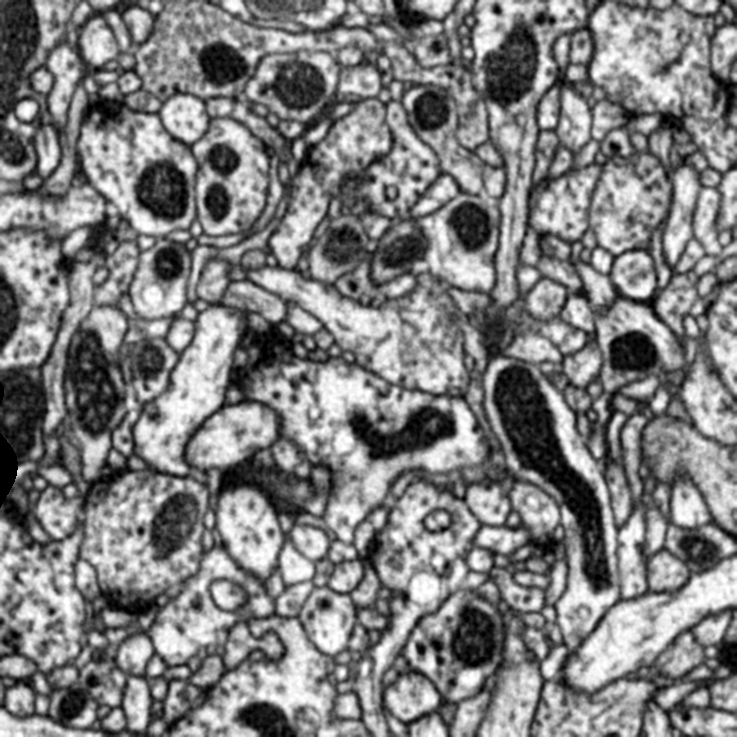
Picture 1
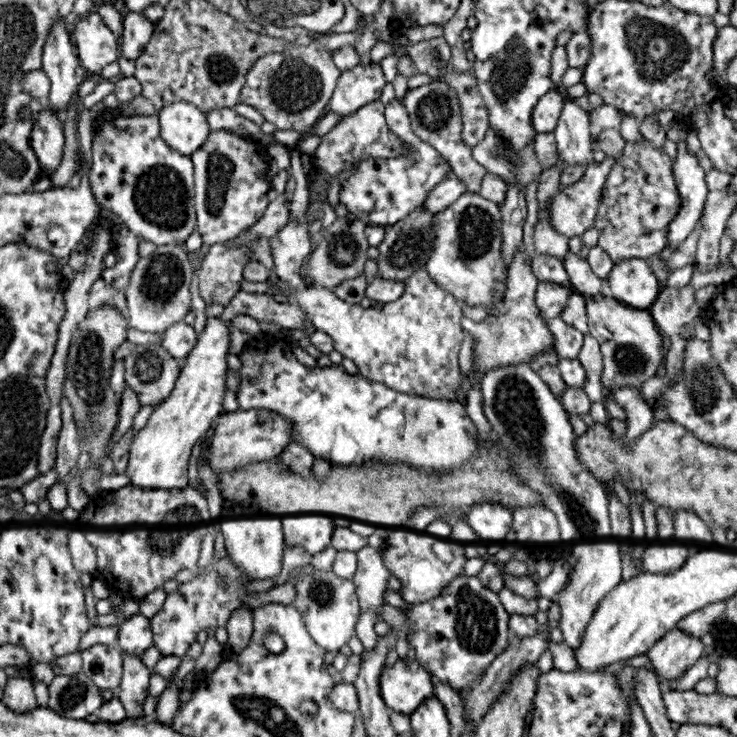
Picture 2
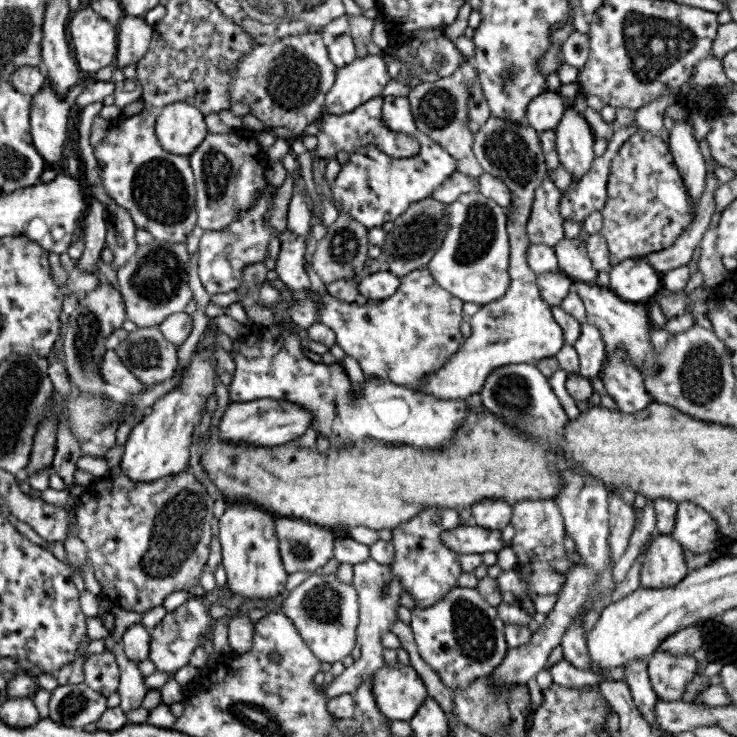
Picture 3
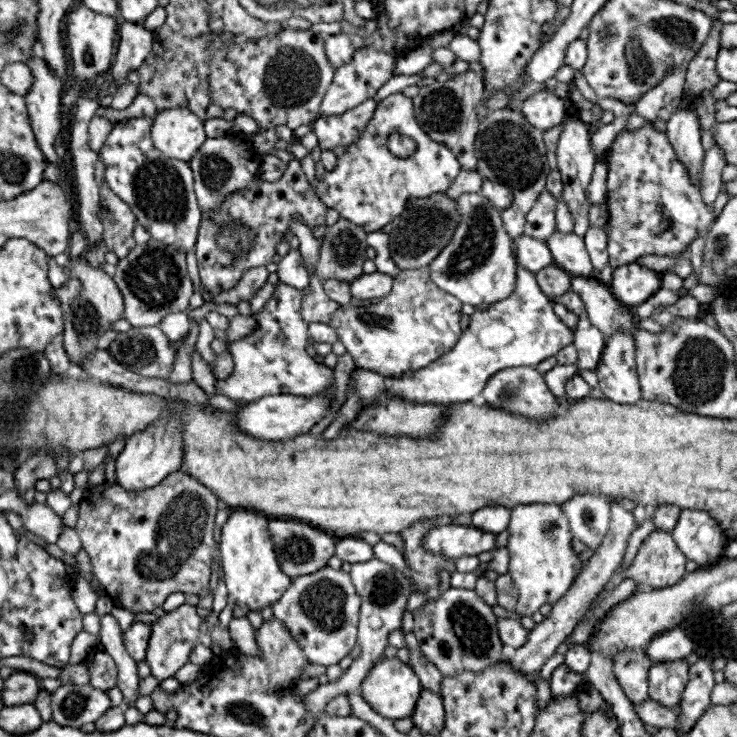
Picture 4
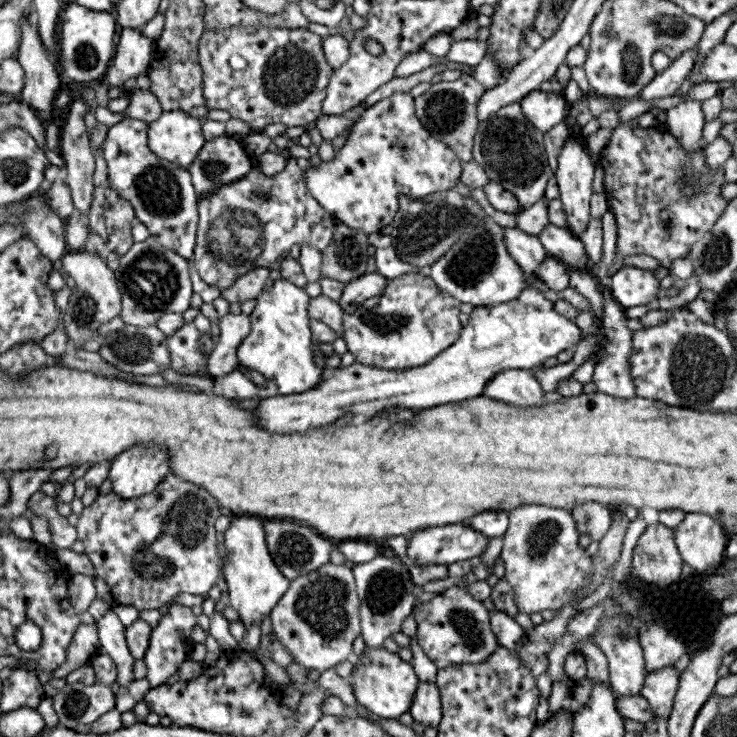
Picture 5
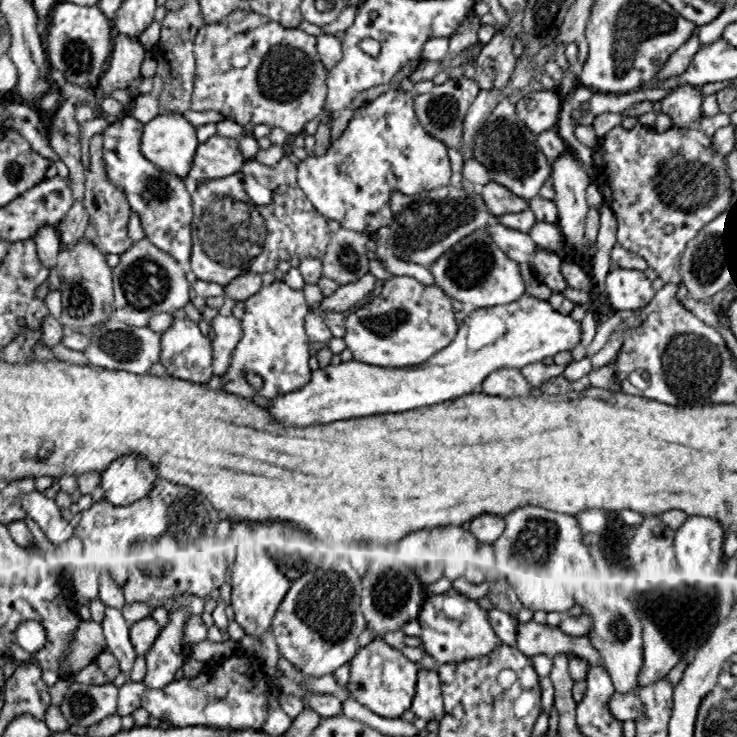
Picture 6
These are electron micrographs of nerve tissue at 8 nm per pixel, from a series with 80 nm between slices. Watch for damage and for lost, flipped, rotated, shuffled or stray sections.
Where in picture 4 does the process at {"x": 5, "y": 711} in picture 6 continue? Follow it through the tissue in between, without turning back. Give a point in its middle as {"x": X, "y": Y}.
{"x": 20, "y": 688}

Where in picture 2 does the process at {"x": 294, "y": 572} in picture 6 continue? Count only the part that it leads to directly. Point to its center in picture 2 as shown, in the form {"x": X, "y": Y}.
{"x": 312, "y": 531}

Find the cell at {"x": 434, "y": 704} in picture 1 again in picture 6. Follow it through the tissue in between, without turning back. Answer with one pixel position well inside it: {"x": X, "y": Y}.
{"x": 379, "y": 677}

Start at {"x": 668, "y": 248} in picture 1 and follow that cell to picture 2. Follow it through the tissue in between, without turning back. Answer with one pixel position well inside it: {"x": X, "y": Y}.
{"x": 690, "y": 180}

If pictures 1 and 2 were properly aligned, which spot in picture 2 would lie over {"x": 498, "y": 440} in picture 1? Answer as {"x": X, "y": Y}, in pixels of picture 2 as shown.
{"x": 498, "y": 449}

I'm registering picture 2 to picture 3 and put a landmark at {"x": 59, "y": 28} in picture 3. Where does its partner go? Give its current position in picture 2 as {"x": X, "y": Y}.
{"x": 59, "y": 30}

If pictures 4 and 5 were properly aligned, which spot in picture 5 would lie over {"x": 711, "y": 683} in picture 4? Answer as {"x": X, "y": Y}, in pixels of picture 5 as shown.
{"x": 711, "y": 683}

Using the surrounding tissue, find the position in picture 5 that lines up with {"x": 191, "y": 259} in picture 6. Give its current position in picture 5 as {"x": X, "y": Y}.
{"x": 194, "y": 259}

